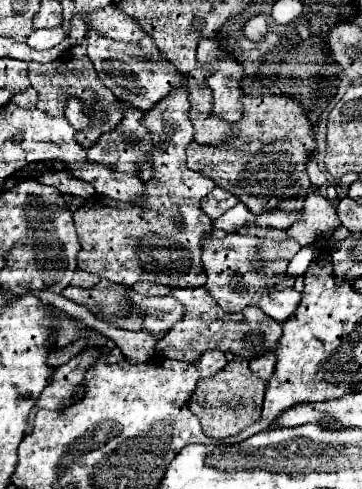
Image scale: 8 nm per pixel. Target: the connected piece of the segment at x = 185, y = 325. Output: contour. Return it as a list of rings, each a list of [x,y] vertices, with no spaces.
[[[174,288],[172,296],[184,306],[184,318],[178,320],[170,332],[156,342],[156,354],[166,358],[166,352],[178,360],[194,360],[204,350],[222,350],[242,356],[246,362],[262,356],[264,352],[274,352],[278,340],[282,338],[282,324],[266,316],[258,306],[248,306],[244,312],[226,314],[206,288]]]

